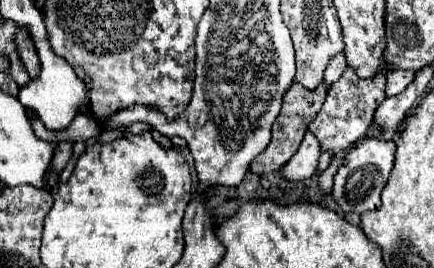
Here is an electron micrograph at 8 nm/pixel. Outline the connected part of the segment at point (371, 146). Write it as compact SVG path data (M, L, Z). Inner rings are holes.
M364 138L360 144L356 144L348 156L344 158L342 166L338 168L334 176L334 186L332 186L332 198L336 204L348 214L364 214L368 210L378 210L380 208L380 190L386 186L390 170L394 166L394 142L382 142L378 138Z

